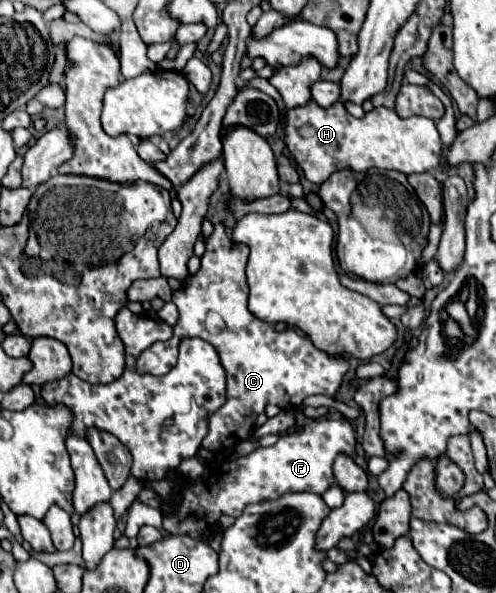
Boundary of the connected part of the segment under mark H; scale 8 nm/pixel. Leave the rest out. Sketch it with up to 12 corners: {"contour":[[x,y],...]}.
{"contour":[[310,101],[284,143],[318,185],[334,169],[440,167],[432,119],[376,107],[356,119]]}

